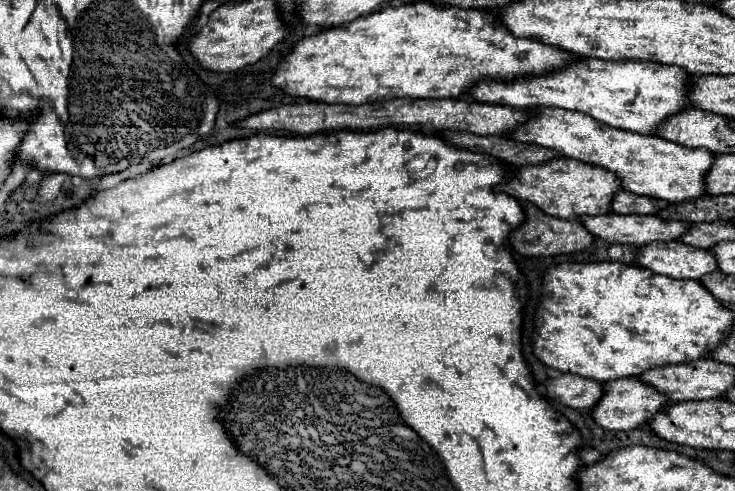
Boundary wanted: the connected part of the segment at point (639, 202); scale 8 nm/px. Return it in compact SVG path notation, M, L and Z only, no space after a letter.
M620 190L612 202L612 210L616 214L660 214L668 202L652 200L648 196L636 196L632 192Z

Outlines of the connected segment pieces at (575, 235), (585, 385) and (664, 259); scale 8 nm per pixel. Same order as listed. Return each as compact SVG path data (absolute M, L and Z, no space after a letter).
M524 202L526 210L526 224L516 228L510 234L510 246L526 256L560 256L560 254L572 254L588 248L594 242L594 236L584 228L584 224L578 218L572 220L562 220L562 218L552 218L534 204Z
M562 374L556 380L548 380L546 388L548 388L548 398L576 410L590 410L592 404L600 400L600 388L604 388L604 384L582 376Z
M680 240L668 244L656 242L640 248L638 262L656 274L682 280L684 278L700 280L700 276L718 270L718 260L710 250L694 248Z

